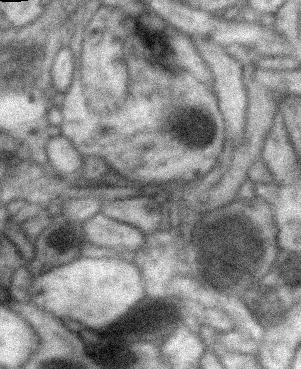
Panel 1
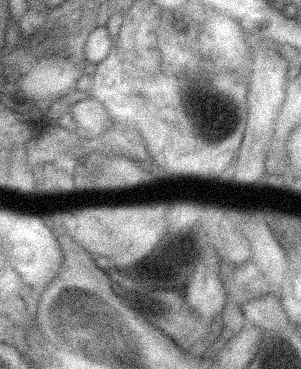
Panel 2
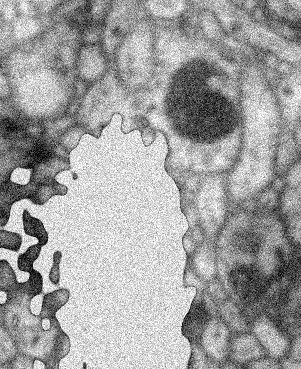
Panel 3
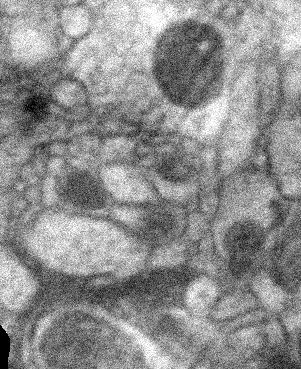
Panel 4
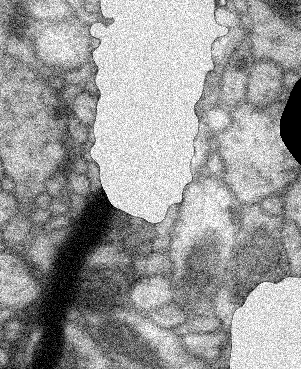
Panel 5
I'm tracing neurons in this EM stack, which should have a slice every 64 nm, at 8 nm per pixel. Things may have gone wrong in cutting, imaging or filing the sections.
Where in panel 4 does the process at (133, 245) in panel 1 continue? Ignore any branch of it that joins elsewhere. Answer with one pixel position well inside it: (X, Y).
(129, 186)

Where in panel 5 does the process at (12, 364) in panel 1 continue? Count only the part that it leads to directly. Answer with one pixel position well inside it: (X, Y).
(5, 273)

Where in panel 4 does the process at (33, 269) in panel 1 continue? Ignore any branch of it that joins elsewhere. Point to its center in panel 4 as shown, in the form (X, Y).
(81, 186)

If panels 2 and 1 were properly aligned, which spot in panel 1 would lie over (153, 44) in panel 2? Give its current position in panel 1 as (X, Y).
(118, 55)

